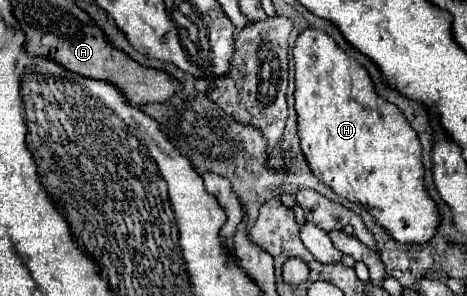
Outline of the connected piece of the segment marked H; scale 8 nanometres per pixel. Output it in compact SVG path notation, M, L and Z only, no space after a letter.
M304 29L294 43L294 65L296 65L296 115L300 149L306 157L310 171L326 183L336 195L366 207L372 219L392 235L398 243L424 245L428 243L438 225L440 211L434 199L428 195L424 185L422 147L418 133L408 125L396 105L386 103L374 93L372 79L364 67L350 59L336 41L320 29Z

